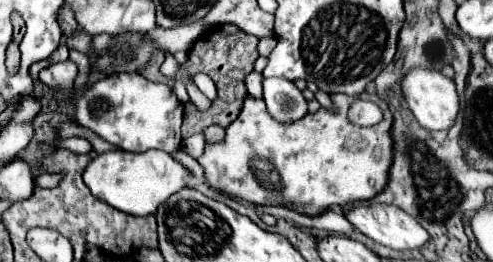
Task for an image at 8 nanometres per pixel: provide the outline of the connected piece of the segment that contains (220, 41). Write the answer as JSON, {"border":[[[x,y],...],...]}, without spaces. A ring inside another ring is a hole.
{"border":[[[215,25],[209,31],[205,31],[191,47],[187,61],[183,63],[183,69],[187,67],[187,73],[207,73],[215,85],[217,85],[217,99],[209,107],[209,111],[201,113],[197,107],[185,107],[185,117],[183,117],[183,139],[203,131],[205,127],[217,123],[221,127],[227,127],[233,123],[241,111],[241,105],[247,97],[245,89],[245,77],[253,71],[253,63],[259,57],[257,55],[257,37],[241,31],[237,25]]]}

